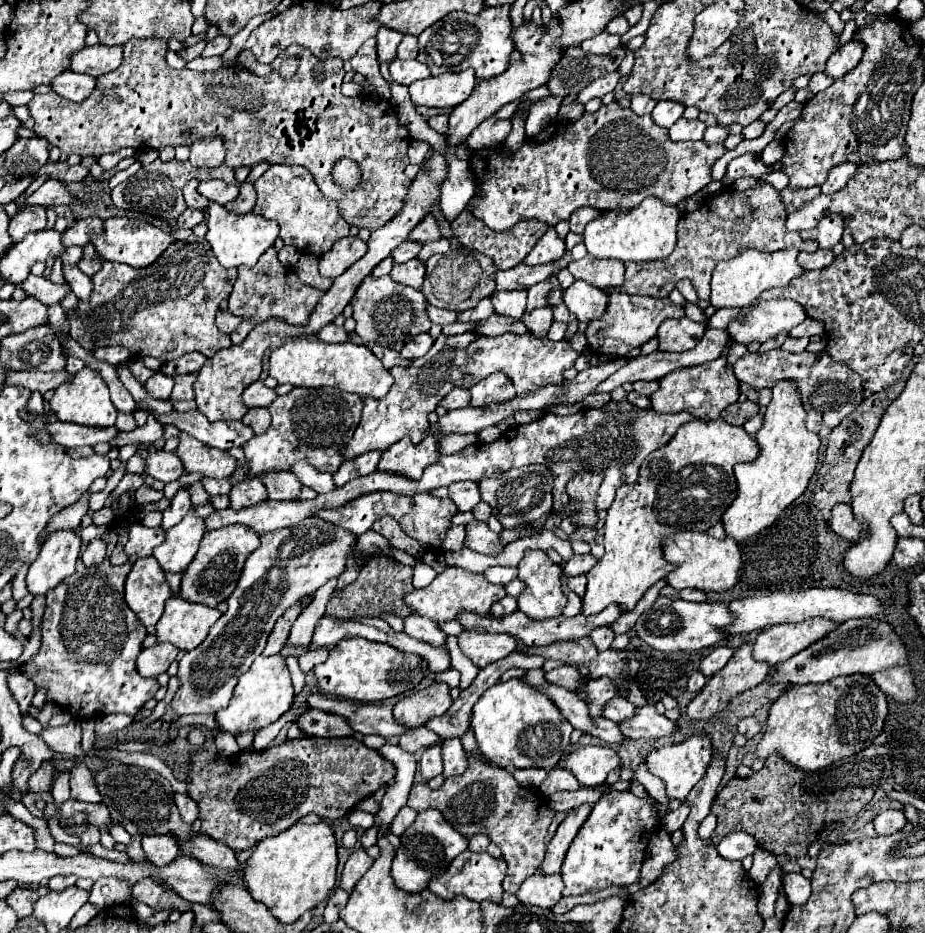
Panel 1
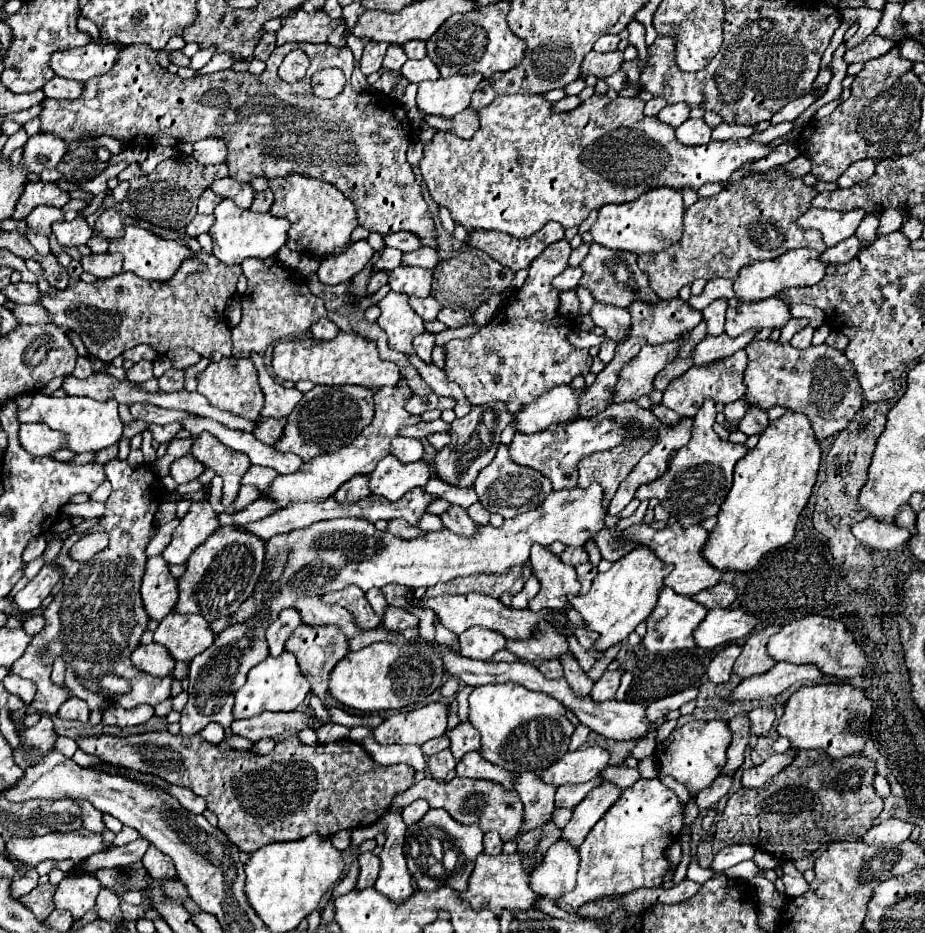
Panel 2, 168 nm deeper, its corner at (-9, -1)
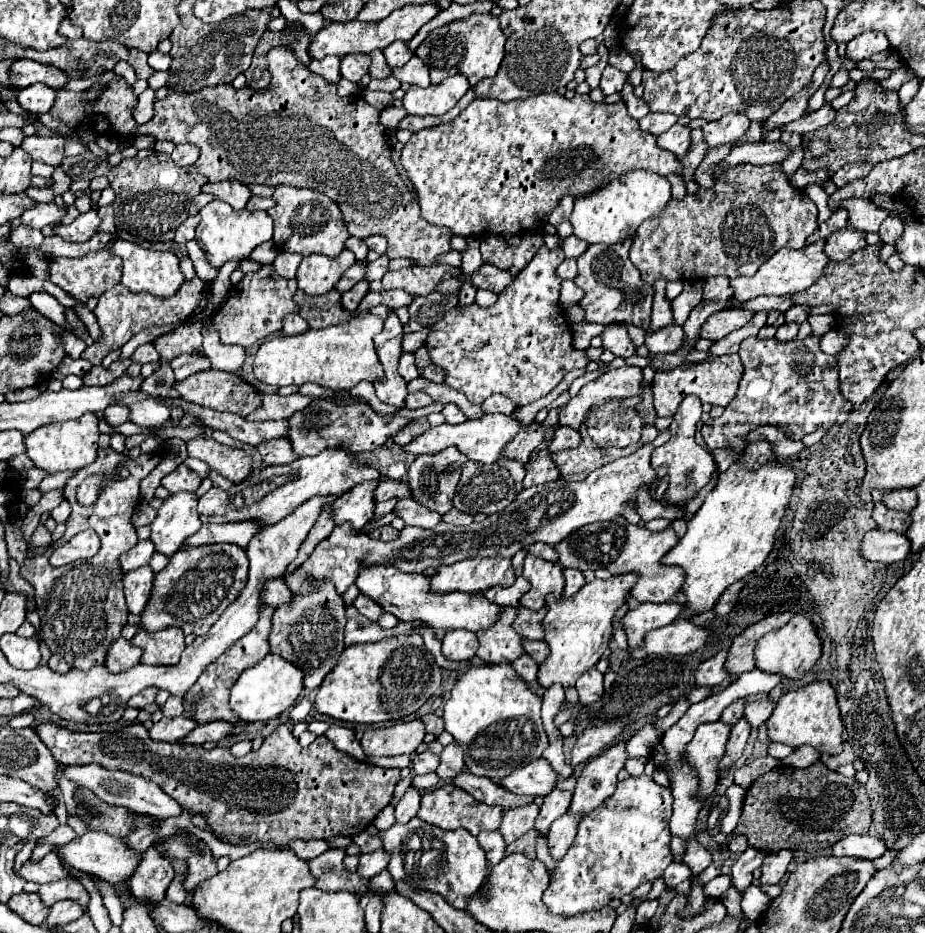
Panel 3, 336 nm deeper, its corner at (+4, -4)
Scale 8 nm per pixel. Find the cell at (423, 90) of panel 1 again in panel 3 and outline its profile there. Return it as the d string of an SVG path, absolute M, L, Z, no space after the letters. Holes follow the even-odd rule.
M456 74L446 78L438 86L420 88L412 86L404 96L404 108L408 114L416 116L442 116L450 108L456 106L456 102L466 94L470 84L466 82L464 74Z

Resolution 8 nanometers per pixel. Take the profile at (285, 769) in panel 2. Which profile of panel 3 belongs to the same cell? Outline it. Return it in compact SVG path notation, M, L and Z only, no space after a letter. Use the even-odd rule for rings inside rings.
M42 722L36 728L36 734L46 744L54 760L62 766L90 764L96 762L108 770L124 770L138 774L156 782L166 794L170 794L182 808L192 814L204 814L210 830L224 842L230 844L250 844L250 842L276 842L280 848L286 848L290 840L326 840L330 836L356 836L366 830L376 814L392 800L394 786L400 782L398 768L380 768L374 764L362 764L352 756L336 750L326 736L318 736L308 748L298 744L298 738L292 734L292 724L280 724L272 734L266 736L260 750L250 752L242 758L230 754L228 748L204 750L202 746L182 746L166 742L150 742L148 730L142 724L126 726L116 732L70 732L52 722Z

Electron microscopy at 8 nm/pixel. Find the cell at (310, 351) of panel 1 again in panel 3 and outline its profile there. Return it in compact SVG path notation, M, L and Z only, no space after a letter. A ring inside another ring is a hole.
M356 314L348 322L308 330L296 336L276 336L260 344L254 358L254 376L272 386L302 386L306 382L314 382L336 392L350 390L358 382L378 382L382 380L382 366L378 362L378 354L374 350L372 338L382 330L384 320L376 314Z

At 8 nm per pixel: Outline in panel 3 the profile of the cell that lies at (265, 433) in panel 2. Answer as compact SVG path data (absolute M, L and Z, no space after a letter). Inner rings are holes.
M286 438L274 440L274 442L262 442L262 446L258 446L258 452L262 454L264 464L274 466L274 464L290 464L294 462L298 456L292 452L292 446Z

